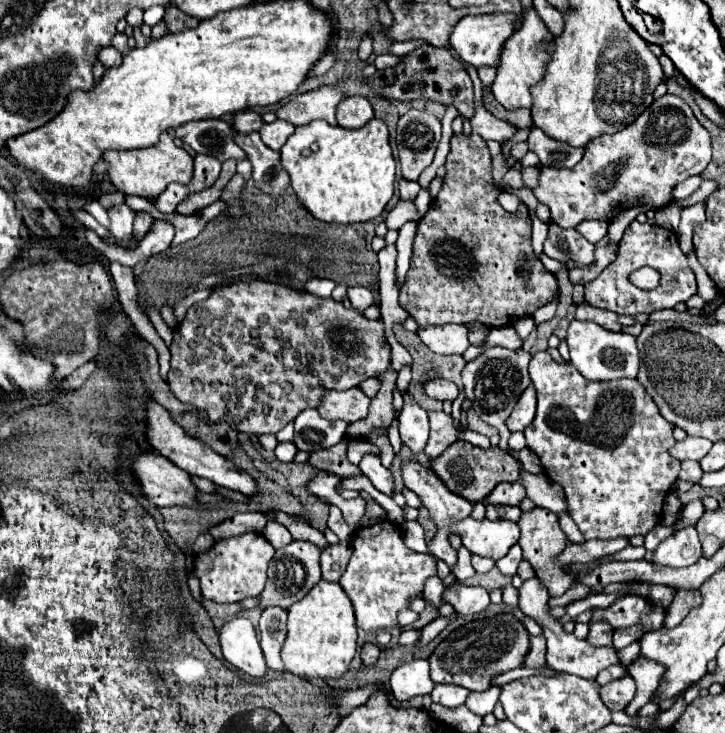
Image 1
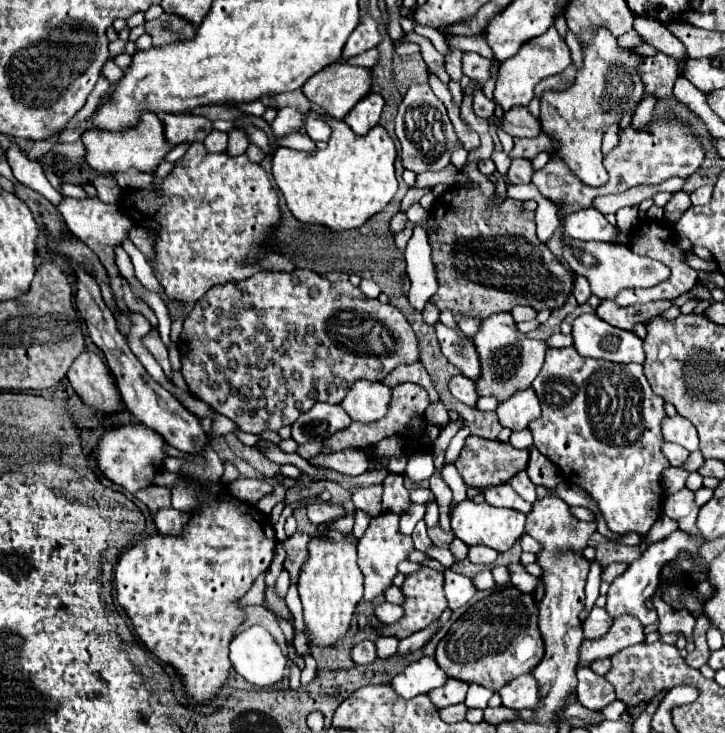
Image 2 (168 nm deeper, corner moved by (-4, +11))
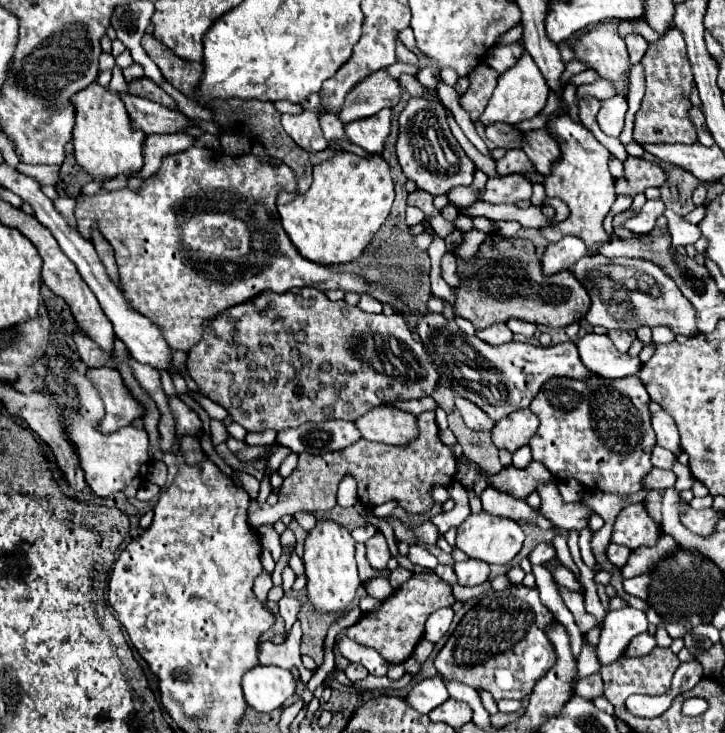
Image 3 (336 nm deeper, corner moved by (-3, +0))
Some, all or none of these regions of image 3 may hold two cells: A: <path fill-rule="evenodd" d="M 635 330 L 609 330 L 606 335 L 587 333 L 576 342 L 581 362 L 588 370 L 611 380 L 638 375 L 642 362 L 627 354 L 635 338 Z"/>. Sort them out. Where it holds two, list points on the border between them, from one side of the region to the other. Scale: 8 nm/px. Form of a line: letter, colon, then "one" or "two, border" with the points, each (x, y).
A: two, border (606, 335), (621, 352), (626, 353)

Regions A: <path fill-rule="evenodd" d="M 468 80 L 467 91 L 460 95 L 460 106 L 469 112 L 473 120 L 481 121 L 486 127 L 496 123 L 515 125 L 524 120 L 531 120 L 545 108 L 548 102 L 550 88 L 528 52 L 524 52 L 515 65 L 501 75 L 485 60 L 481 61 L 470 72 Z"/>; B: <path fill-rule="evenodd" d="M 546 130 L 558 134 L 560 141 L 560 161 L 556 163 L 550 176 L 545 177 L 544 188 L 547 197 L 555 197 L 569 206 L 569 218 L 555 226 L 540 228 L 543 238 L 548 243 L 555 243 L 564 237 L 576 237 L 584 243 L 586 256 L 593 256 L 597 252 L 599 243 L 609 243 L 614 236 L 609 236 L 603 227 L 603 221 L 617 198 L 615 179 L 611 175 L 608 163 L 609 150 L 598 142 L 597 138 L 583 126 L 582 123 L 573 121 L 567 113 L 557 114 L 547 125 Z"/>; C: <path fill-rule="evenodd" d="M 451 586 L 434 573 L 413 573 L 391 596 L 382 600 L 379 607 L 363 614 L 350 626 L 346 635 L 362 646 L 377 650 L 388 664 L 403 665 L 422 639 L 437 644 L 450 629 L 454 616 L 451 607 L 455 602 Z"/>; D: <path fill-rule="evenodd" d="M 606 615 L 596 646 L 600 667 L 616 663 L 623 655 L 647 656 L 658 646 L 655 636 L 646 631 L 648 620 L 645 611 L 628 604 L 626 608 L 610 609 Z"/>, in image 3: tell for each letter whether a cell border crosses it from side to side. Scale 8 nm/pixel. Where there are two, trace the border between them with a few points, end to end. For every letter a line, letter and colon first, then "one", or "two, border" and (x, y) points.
A: two, border (499, 75), (496, 86), (477, 119)
B: one
C: two, border (450, 607), (439, 608), (426, 620), (423, 625), (422, 638)
D: two, border (645, 632), (637, 634), (630, 641), (624, 652), (625, 654)

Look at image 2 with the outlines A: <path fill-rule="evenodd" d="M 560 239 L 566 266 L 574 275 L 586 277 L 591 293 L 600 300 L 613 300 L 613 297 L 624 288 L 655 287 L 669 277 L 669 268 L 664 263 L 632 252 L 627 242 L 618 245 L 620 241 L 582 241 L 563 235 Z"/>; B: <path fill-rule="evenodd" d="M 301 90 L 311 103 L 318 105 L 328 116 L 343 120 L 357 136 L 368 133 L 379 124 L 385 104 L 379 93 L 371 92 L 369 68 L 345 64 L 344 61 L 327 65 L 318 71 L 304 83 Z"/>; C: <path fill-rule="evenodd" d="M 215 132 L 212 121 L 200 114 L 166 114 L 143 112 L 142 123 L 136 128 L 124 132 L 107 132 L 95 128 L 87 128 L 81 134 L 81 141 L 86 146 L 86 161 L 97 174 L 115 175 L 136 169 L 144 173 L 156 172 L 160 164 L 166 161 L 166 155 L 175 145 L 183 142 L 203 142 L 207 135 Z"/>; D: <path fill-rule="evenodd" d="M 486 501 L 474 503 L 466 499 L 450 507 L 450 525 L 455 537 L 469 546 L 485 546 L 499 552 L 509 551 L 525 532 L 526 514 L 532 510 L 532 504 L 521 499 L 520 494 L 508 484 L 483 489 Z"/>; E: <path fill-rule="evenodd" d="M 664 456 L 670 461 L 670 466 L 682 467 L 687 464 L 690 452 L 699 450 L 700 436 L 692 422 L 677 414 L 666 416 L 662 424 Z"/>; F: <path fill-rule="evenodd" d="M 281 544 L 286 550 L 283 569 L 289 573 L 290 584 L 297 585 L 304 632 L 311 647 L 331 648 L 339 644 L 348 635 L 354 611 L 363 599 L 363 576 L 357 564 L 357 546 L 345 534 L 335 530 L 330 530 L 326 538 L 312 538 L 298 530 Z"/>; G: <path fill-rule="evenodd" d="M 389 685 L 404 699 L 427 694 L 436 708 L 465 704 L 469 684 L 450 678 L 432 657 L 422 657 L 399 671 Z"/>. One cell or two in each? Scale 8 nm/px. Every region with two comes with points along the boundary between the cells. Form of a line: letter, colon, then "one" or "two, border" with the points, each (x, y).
A: one
B: two, border (370, 92), (343, 117), (343, 120)
C: two, border (159, 115), (158, 118), (163, 125), (163, 133), (174, 145)
D: two, border (485, 502), (494, 506), (515, 508), (525, 514)
E: two, border (665, 442), (679, 444), (690, 451)
F: two, border (312, 538), (307, 544), (308, 554), (299, 572), (297, 584)
G: two, border (448, 677), (442, 684), (426, 693)

